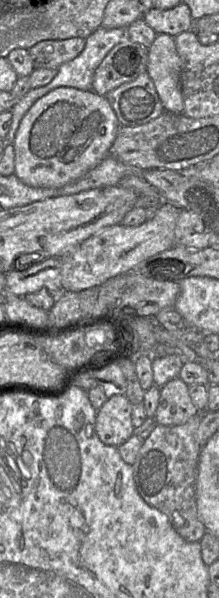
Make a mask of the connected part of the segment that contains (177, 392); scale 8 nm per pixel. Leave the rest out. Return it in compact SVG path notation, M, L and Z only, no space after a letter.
M174 378L160 388L160 397L155 413L159 425L181 425L200 411L193 403L188 385Z

